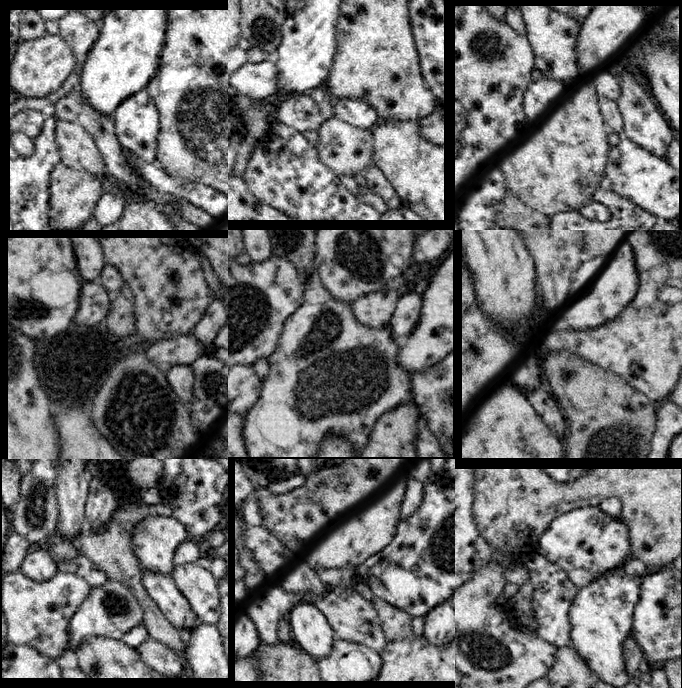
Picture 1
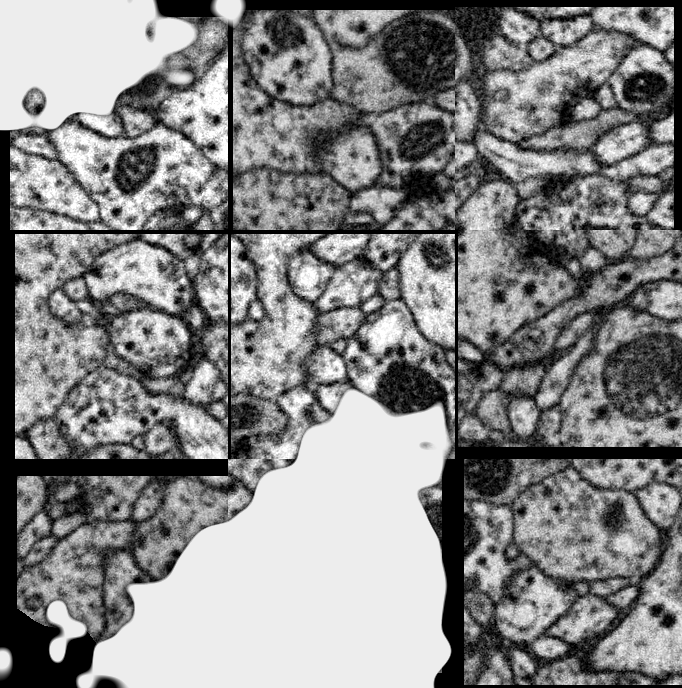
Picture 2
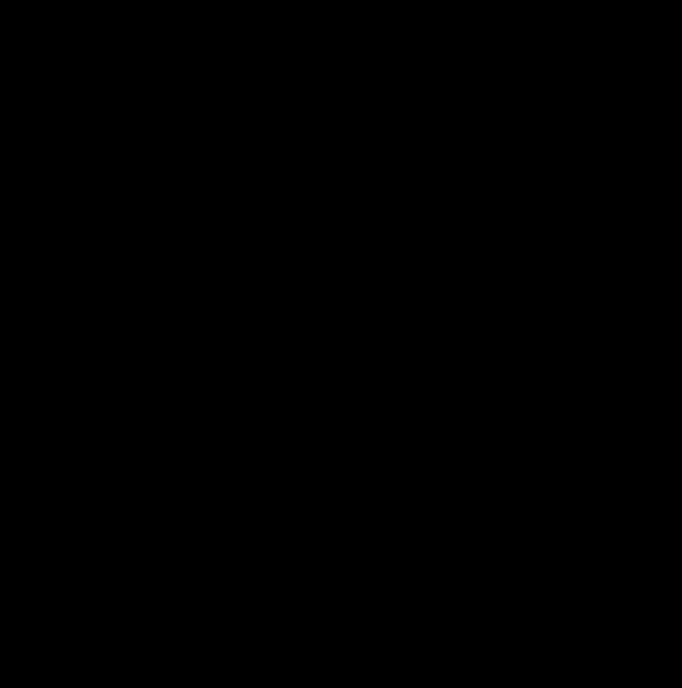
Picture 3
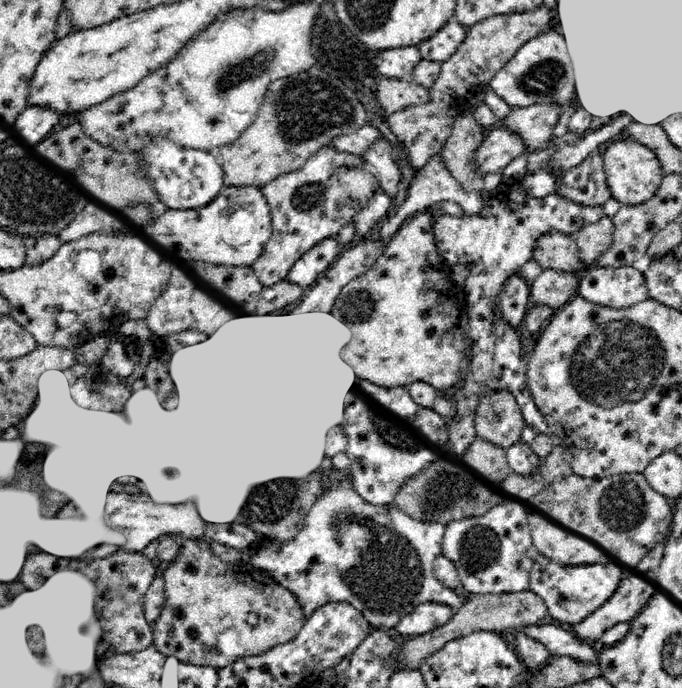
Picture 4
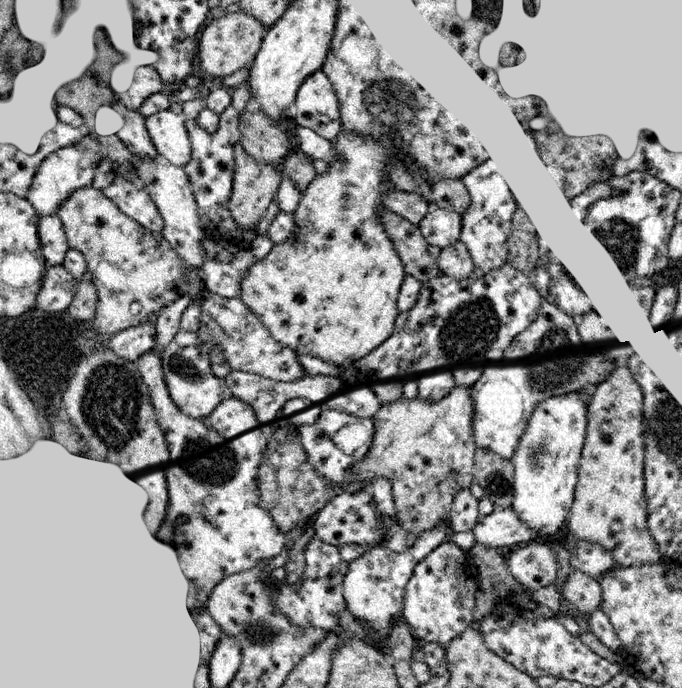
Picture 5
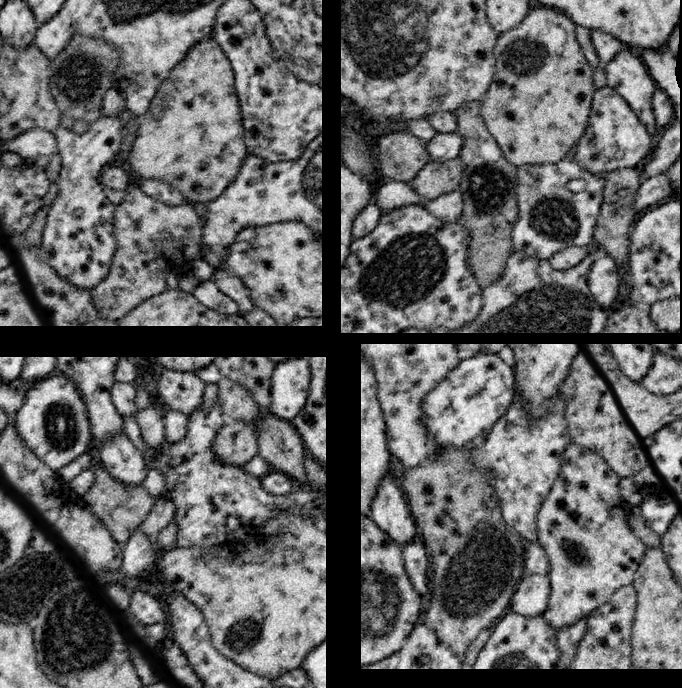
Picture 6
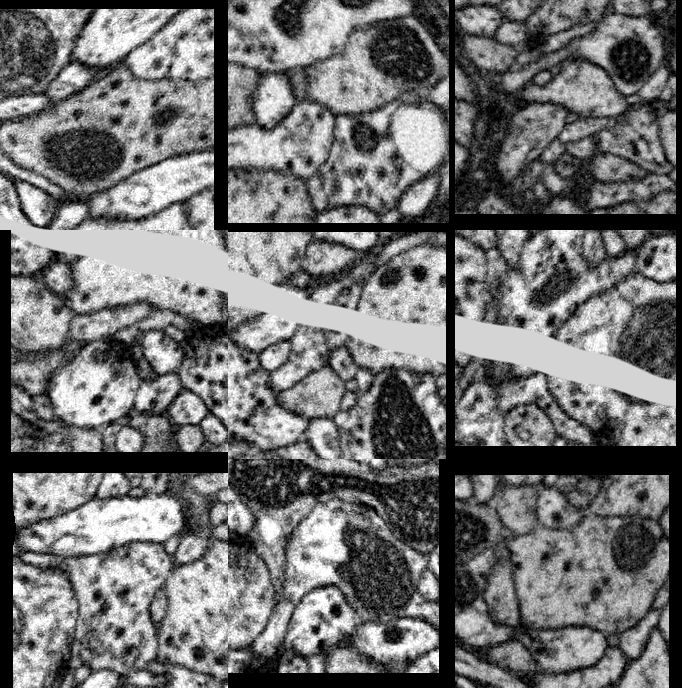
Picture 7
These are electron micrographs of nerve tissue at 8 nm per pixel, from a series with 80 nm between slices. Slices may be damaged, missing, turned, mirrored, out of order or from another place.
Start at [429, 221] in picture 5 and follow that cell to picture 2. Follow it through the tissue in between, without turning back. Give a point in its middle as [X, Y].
[523, 415]

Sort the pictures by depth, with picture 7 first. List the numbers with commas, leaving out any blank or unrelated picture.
7, 4, 6, 2, 1, 5

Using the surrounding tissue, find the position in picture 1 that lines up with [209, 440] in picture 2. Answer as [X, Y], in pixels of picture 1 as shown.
[293, 63]

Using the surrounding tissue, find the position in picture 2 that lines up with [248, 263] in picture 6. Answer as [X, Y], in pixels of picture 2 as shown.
[63, 573]

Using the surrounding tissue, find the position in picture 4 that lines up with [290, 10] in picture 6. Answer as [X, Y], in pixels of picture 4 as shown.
[359, 679]

